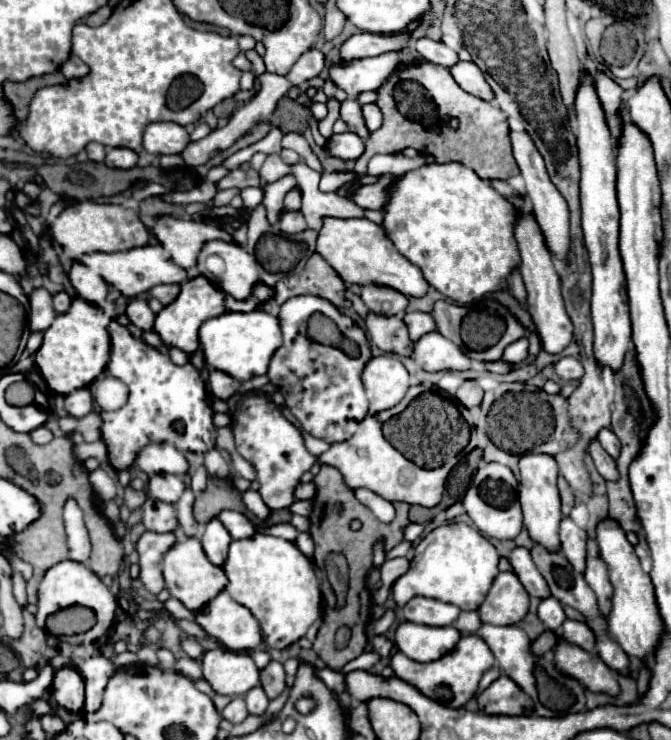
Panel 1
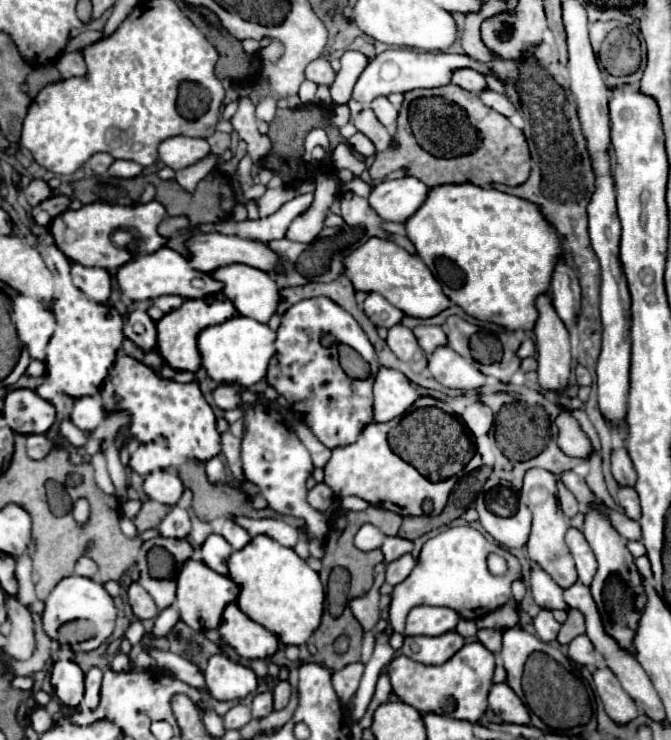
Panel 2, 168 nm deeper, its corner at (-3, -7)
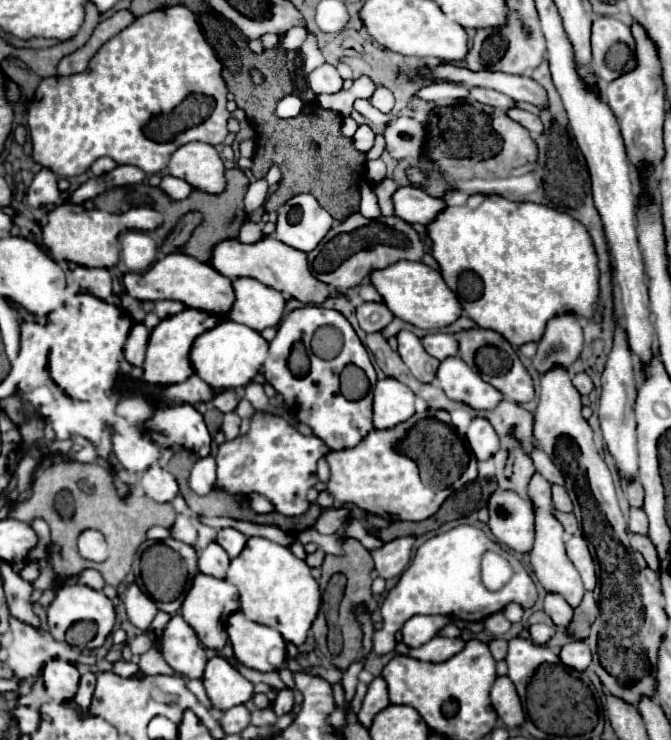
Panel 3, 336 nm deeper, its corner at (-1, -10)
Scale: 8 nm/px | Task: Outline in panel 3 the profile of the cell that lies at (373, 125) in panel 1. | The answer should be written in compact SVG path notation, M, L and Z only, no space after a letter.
M379 86L375 90L375 94L371 96L371 104L381 110L383 114L389 114L393 110L393 94L385 88L385 86Z

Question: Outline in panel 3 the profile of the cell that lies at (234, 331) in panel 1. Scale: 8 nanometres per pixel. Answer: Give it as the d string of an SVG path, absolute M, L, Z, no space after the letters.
M221 320L213 330L207 330L193 342L191 362L193 362L195 374L201 380L205 380L211 388L233 390L253 382L267 354L269 354L269 342L257 330L233 320Z

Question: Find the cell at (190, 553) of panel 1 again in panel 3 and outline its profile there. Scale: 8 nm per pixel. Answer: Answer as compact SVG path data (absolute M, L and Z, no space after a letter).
M197 572L193 582L191 582L191 588L185 594L185 600L183 600L183 606L181 606L179 614L193 628L193 632L197 634L199 642L205 648L221 650L227 644L227 632L225 632L227 616L237 612L239 608L241 608L239 594L237 594L237 588L233 584L229 584L227 580L219 580L219 578L213 578L213 576Z

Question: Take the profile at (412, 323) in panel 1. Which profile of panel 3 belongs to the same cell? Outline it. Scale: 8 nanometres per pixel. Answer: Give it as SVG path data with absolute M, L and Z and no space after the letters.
M427 334L421 338L423 348L427 350L427 354L431 354L437 360L445 360L449 356L457 356L457 340L451 334Z

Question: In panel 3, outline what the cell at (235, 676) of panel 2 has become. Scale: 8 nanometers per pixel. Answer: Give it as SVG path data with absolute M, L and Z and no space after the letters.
M221 656L209 658L203 674L203 684L211 704L217 710L229 710L233 706L245 704L253 696L253 684Z

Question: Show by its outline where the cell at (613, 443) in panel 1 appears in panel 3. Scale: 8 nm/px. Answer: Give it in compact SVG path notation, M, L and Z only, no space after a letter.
M629 480L625 484L625 494L627 494L627 500L629 500L631 506L641 506L643 490L641 490L641 484L637 480Z

